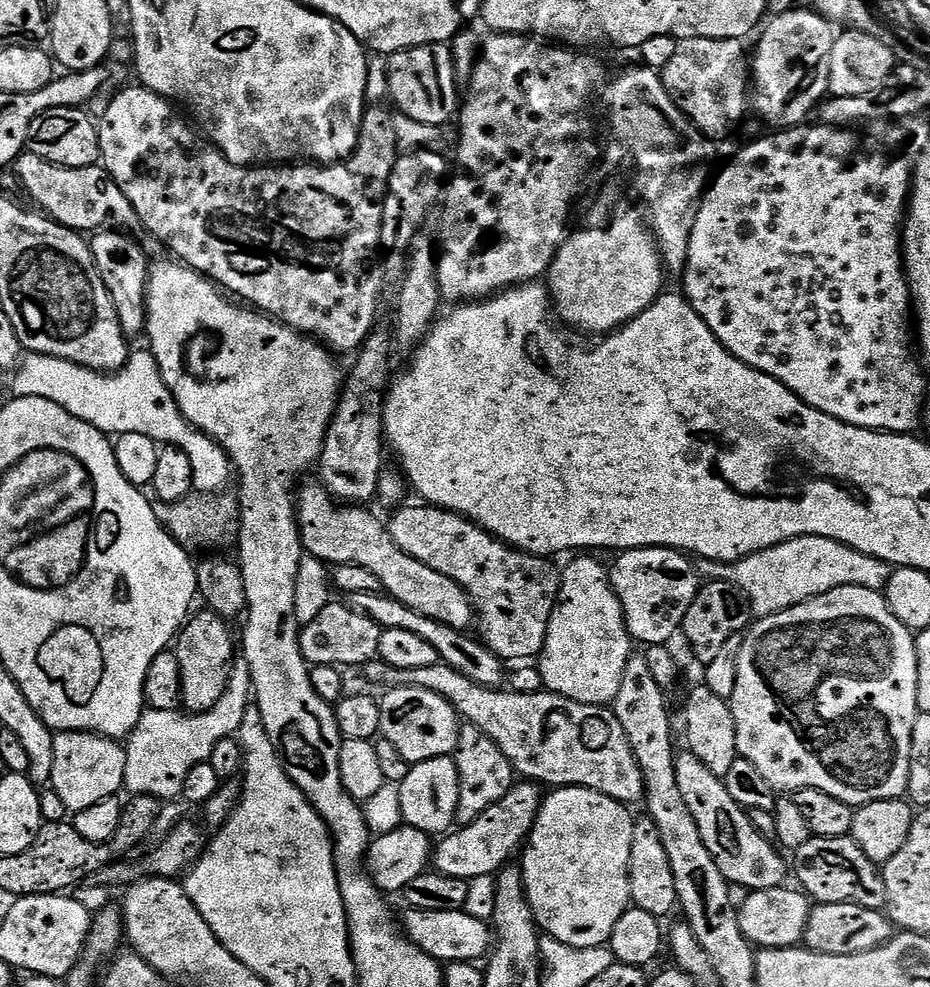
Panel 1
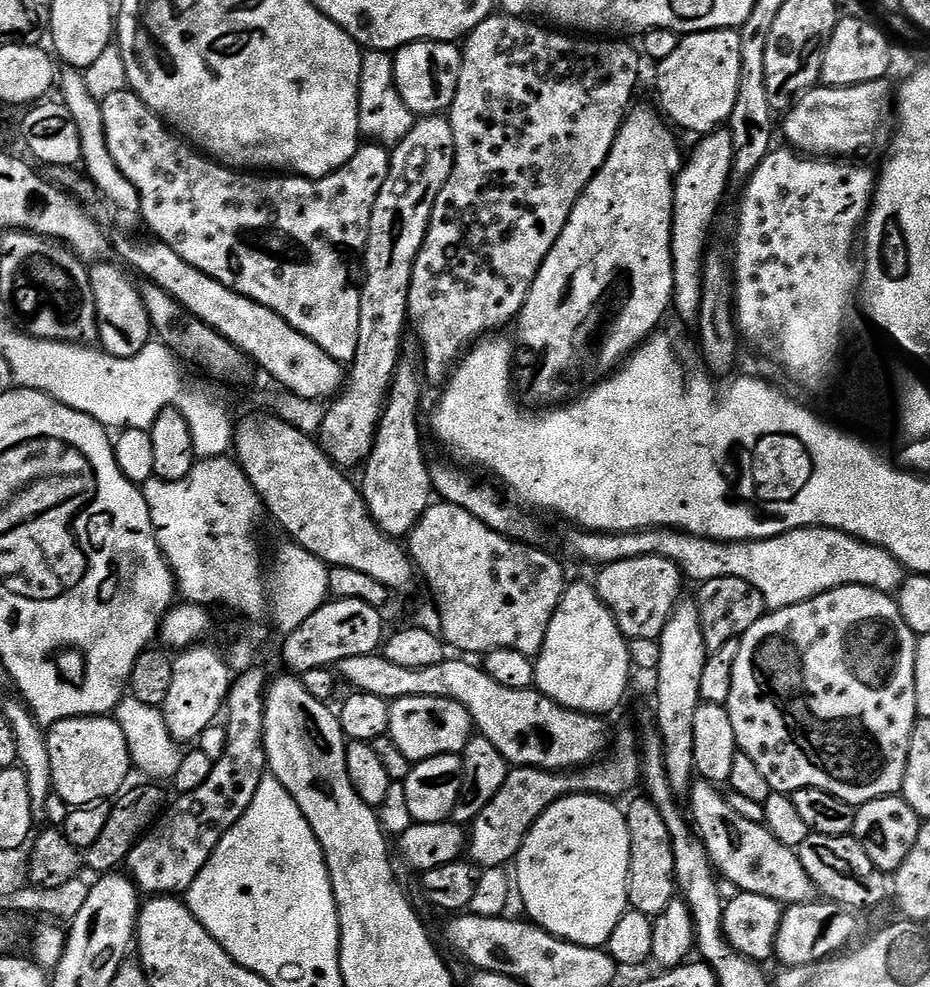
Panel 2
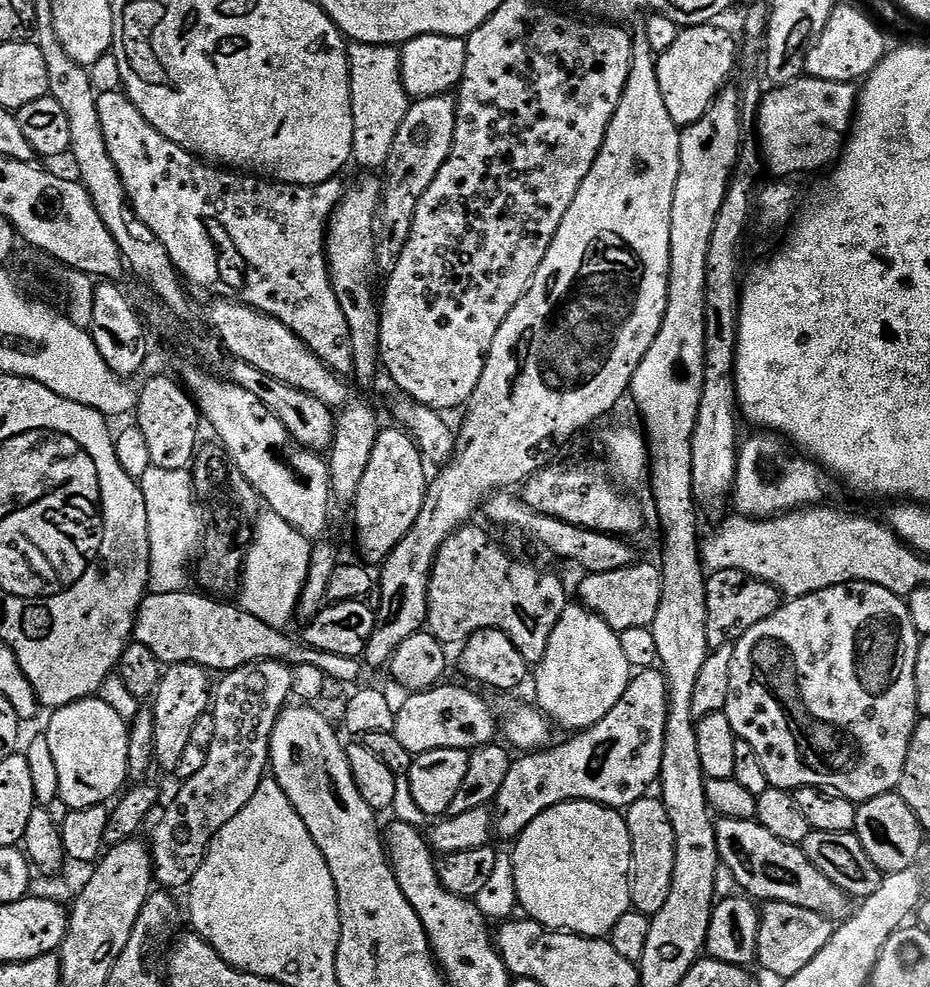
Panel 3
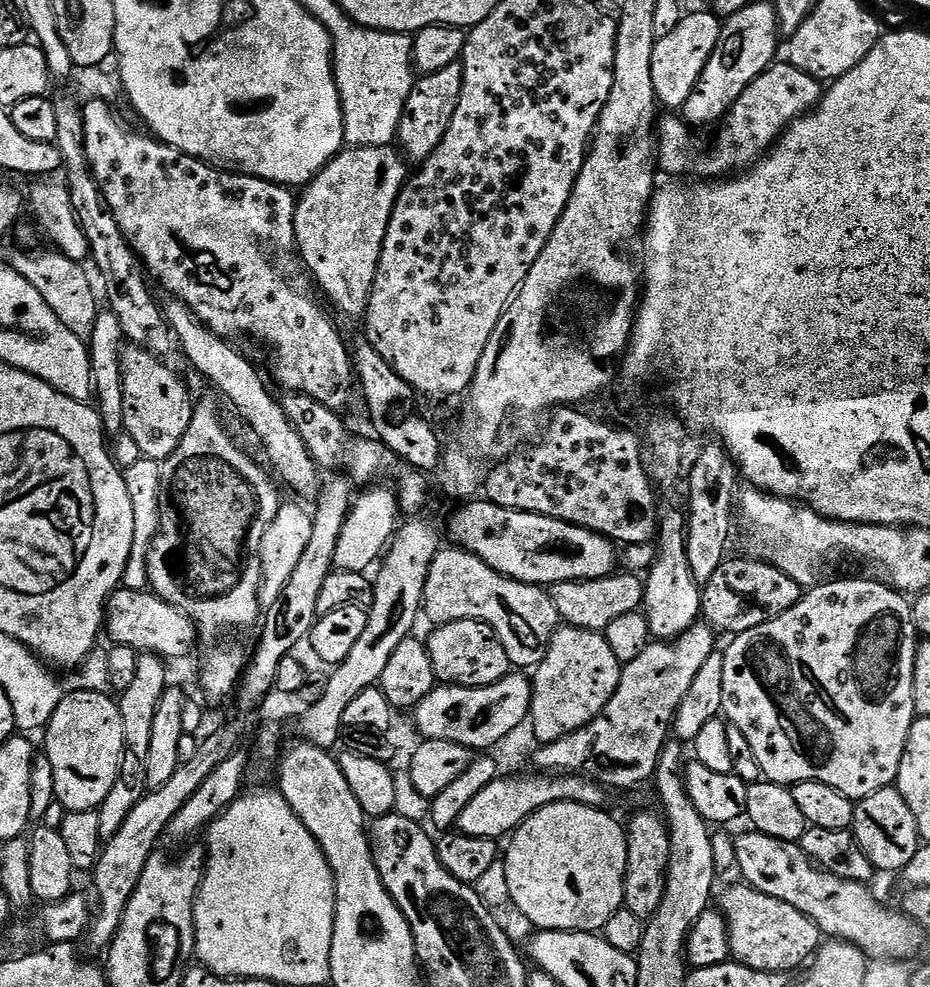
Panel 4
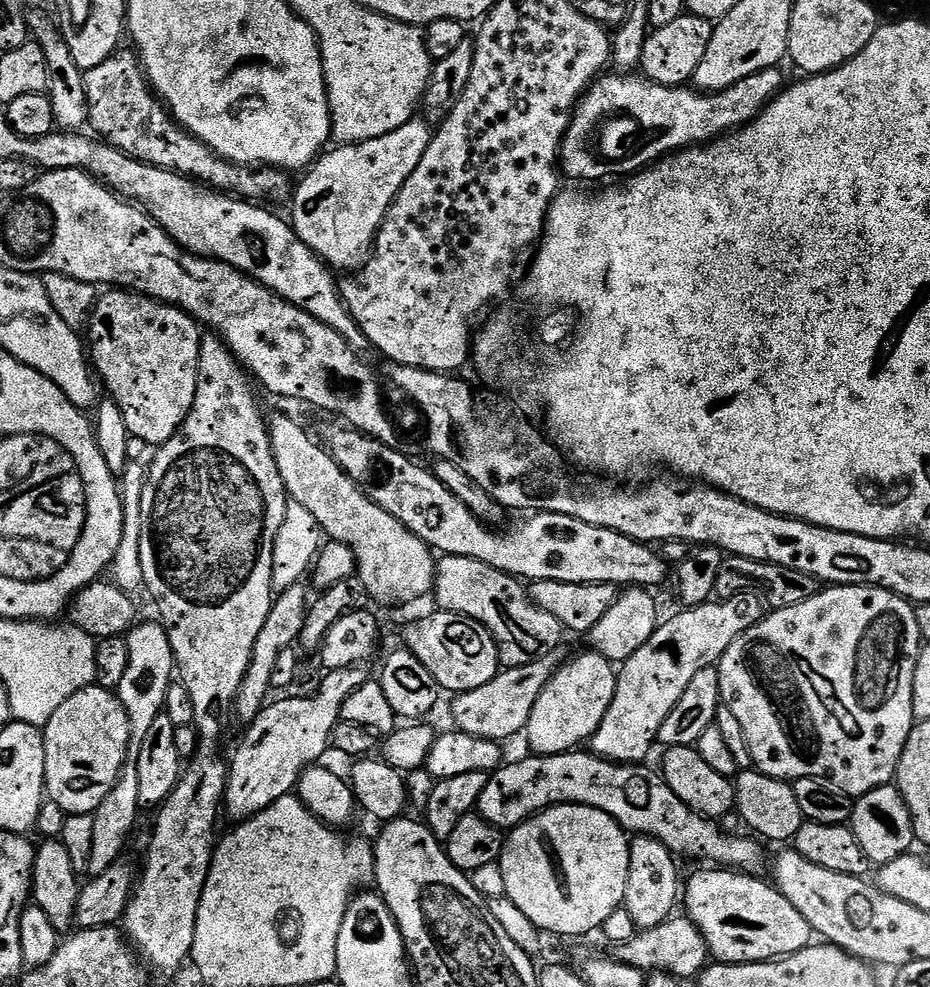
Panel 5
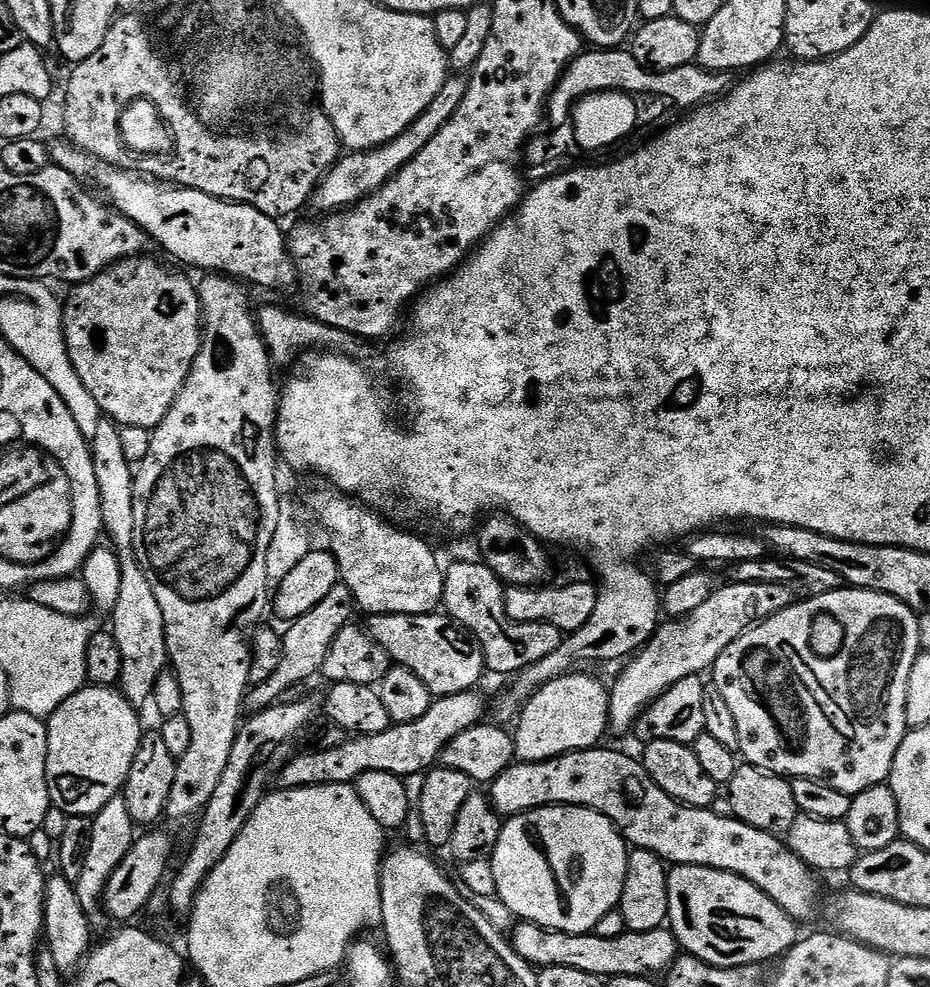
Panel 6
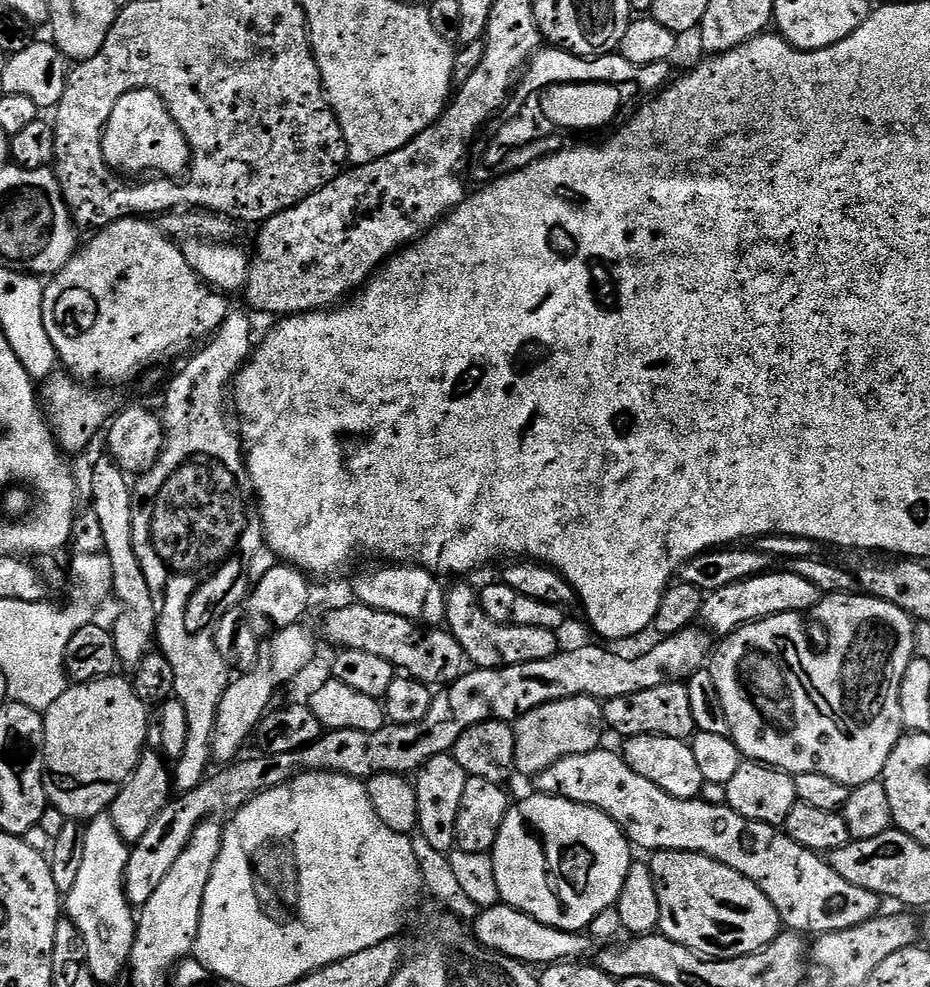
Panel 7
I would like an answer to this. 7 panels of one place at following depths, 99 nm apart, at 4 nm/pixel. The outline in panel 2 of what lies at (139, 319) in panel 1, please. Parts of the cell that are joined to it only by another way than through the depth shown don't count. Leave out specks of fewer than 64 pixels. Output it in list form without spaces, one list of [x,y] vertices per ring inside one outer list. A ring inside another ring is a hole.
[[[93,263],[88,270],[90,286],[96,303],[98,344],[103,351],[114,358],[130,358],[138,354],[142,346],[146,346],[153,339],[152,323],[140,297],[137,281],[135,279],[132,281],[133,277],[119,263],[116,263],[117,265],[108,263]]]

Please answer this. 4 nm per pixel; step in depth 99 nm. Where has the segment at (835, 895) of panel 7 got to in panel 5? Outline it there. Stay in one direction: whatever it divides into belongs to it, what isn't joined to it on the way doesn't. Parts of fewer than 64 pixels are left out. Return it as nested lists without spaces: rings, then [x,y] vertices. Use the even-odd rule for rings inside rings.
[[[573,750],[570,752],[563,752],[562,754],[554,754],[553,756],[538,756],[535,754],[528,754],[525,760],[516,760],[513,764],[505,763],[503,766],[496,769],[495,772],[491,773],[486,782],[486,790],[482,790],[482,798],[478,805],[478,815],[483,818],[486,822],[493,825],[493,827],[501,830],[511,830],[518,827],[522,822],[526,822],[530,817],[537,816],[540,812],[544,812],[547,808],[553,808],[559,804],[581,804],[582,806],[590,806],[591,808],[597,808],[602,810],[606,814],[610,814],[610,818],[614,818],[619,822],[621,828],[629,834],[639,834],[641,836],[649,836],[654,838],[658,842],[662,842],[669,850],[672,851],[672,855],[677,858],[683,858],[683,856],[689,856],[692,860],[713,860],[713,865],[723,866],[728,870],[735,870],[743,872],[745,874],[760,874],[766,868],[766,860],[764,864],[764,848],[765,845],[761,843],[759,839],[753,838],[751,835],[748,836],[731,836],[728,832],[723,832],[720,829],[719,823],[707,820],[705,816],[698,815],[694,810],[690,810],[690,806],[686,806],[678,798],[678,794],[674,794],[674,790],[670,790],[670,786],[664,780],[663,775],[659,771],[651,772],[650,769],[644,768],[648,766],[641,766],[640,764],[614,764],[611,761],[603,760],[600,756],[593,754],[588,750]]]

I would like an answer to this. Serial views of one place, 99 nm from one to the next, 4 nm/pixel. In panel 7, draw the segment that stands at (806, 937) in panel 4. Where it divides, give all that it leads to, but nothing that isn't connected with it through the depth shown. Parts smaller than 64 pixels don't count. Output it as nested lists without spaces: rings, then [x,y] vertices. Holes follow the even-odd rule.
[[[654,852],[650,869],[658,892],[659,931],[710,960],[742,958],[770,946],[782,931],[778,910],[738,870],[693,852]]]

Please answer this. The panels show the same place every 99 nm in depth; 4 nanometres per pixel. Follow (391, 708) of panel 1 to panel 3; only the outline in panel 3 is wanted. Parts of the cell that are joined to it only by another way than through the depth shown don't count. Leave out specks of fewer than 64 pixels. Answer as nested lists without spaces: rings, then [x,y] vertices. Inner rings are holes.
[[[447,684],[409,695],[409,700],[401,708],[399,705],[394,737],[411,754],[439,748],[471,750],[489,743],[495,737],[492,735],[497,735],[498,720],[495,715],[492,717],[487,702],[466,688],[455,688],[454,685]]]

